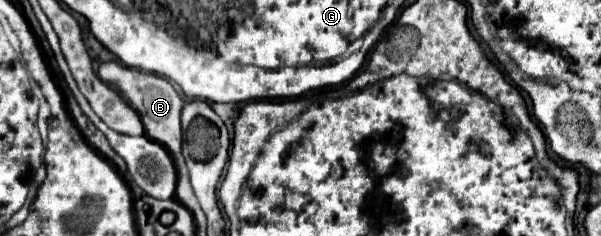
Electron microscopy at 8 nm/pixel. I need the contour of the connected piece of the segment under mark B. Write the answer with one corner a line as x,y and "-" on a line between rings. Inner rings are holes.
103,62
99,68
103,74
103,82
117,88
123,94
123,98
127,99
131,108
139,114
143,128
145,128
145,136
163,144
171,152
175,168
185,170
185,160
181,156
181,108
183,108
183,100
173,90
173,86
159,76
153,76
153,74
147,74
147,72
141,72
135,68
127,68
119,62

